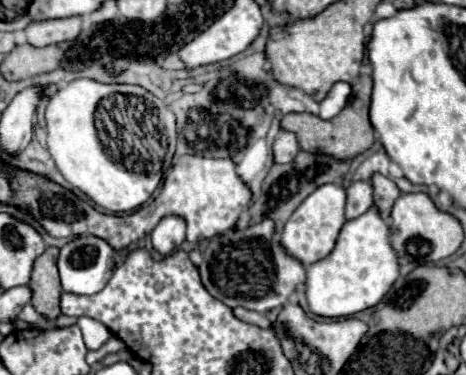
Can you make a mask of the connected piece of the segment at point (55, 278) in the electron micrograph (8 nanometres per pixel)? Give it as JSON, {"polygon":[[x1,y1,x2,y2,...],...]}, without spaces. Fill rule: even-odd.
{"polygon":[[47,248,33,264,33,274,29,288,33,290,33,308,47,320,55,320,59,310,59,298,63,294,59,274,57,274,57,254,59,248]]}

